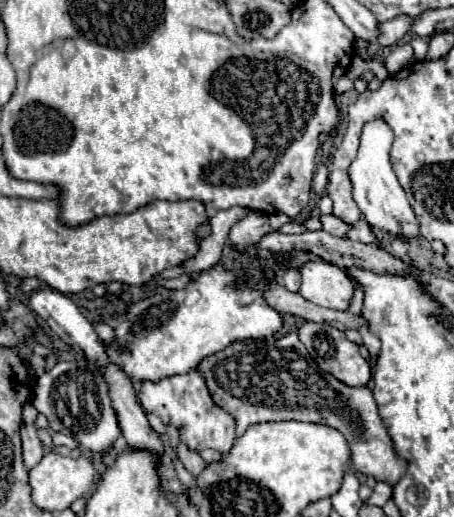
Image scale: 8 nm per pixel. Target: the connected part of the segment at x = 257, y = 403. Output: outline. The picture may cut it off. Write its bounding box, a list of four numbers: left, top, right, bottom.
[197,332,407,486]

